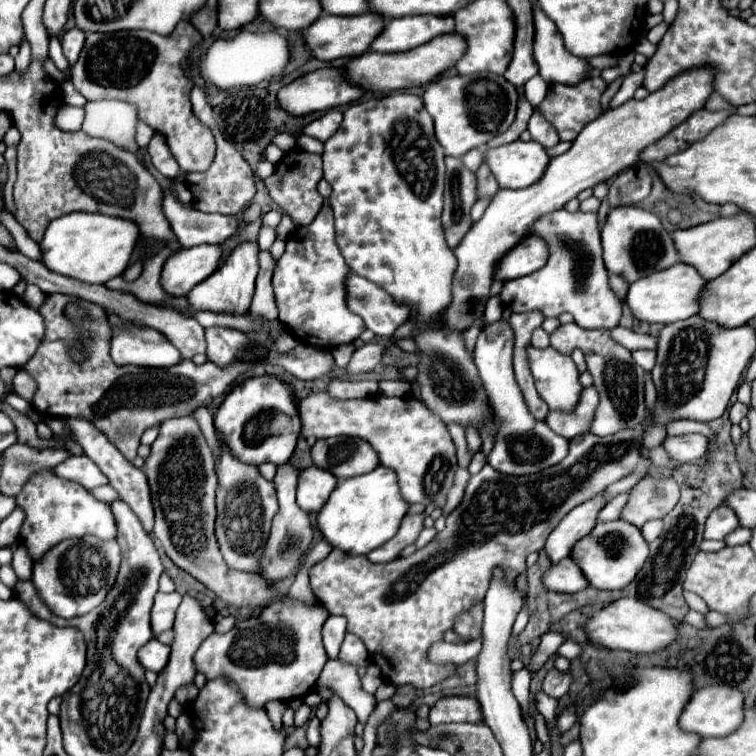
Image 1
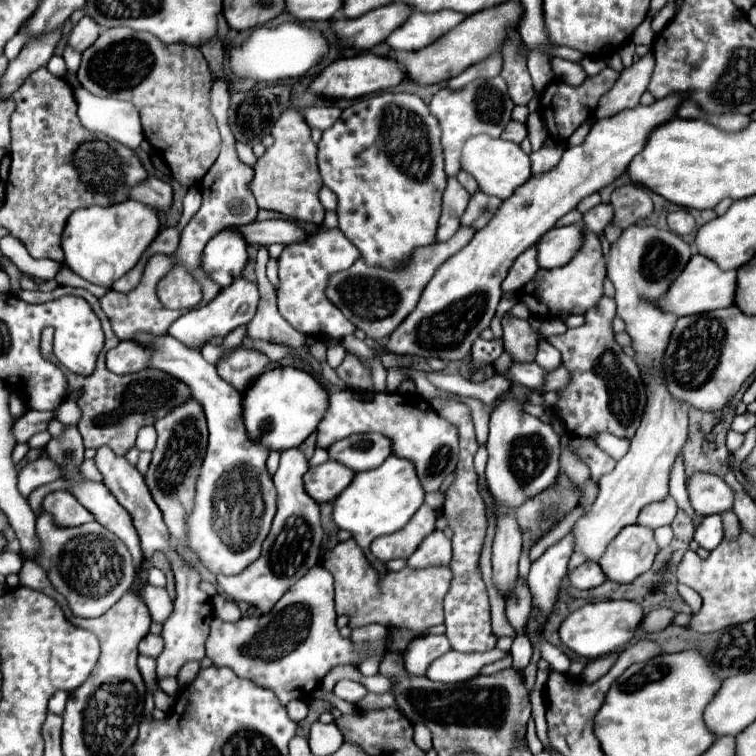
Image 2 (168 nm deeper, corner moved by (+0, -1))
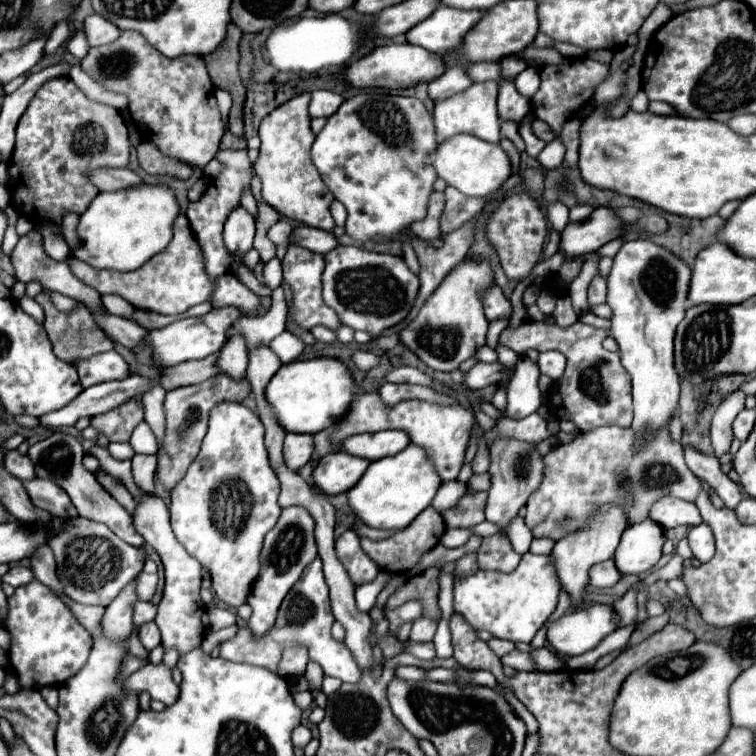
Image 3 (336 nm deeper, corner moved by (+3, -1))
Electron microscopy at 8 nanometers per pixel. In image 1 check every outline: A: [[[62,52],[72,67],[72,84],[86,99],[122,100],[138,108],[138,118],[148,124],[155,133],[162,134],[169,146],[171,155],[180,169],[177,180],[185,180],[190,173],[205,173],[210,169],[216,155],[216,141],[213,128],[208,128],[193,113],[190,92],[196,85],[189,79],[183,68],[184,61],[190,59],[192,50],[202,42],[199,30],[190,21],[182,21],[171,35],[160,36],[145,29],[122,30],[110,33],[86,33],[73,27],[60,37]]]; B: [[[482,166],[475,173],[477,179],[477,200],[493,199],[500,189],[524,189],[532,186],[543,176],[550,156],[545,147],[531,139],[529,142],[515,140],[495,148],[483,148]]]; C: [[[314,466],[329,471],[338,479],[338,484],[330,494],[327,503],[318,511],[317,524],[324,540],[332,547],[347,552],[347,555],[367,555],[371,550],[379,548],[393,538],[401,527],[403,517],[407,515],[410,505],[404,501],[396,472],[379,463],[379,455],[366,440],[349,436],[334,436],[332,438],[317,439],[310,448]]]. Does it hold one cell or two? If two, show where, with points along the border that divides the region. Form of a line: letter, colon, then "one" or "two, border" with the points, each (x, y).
A: two, border (86, 33), (77, 59), (71, 66)
B: two, border (482, 163), (487, 166), (487, 169), (500, 188)
C: two, border (380, 465), (365, 473), (339, 480)

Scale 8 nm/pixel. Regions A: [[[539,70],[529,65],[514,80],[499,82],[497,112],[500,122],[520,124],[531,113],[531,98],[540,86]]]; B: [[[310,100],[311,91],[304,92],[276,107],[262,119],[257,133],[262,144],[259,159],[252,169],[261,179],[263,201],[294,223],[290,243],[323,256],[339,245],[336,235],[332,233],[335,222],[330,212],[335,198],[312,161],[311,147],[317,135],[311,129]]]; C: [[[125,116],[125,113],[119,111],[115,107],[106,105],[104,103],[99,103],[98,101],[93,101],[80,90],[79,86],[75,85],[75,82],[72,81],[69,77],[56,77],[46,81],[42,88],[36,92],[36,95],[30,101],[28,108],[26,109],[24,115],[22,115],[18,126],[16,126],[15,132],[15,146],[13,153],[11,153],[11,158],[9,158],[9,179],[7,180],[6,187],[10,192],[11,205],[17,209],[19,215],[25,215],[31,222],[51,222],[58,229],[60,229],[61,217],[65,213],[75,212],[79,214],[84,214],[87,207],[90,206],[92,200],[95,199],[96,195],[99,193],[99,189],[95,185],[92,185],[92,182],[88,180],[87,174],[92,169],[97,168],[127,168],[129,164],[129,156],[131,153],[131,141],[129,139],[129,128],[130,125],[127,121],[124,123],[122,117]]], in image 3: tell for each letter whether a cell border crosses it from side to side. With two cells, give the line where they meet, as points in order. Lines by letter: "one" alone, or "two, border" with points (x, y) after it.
A: two, border (514, 80), (514, 88), (530, 100)
B: two, border (294, 225), (302, 223), (331, 232)
C: one

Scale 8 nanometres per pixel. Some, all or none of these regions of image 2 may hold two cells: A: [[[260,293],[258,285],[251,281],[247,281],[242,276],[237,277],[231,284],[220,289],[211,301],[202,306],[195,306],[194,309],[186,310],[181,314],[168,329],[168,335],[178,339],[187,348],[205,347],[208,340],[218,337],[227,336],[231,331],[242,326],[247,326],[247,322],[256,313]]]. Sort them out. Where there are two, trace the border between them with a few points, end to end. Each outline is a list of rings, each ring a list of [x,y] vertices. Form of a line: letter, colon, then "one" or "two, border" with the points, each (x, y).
A: one

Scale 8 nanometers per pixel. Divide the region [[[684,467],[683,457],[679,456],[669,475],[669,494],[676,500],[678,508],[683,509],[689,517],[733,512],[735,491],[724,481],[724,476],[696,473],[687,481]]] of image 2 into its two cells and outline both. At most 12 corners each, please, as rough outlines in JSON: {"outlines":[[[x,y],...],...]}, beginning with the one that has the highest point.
{"outlines":[[[683,457],[675,459],[669,475],[669,494],[689,517],[689,501]],[[696,473],[686,487],[696,515],[733,512],[724,476]]]}

